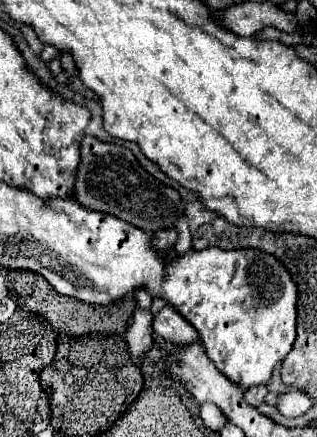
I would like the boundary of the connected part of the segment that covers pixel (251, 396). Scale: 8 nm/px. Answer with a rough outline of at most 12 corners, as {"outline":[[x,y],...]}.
{"outline":[[264,385],[244,391],[248,405],[258,407],[266,397]]}

